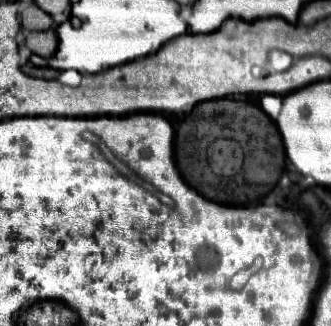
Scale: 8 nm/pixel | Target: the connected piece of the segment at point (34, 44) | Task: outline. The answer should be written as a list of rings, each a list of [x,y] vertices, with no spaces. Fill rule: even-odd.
[[[49,30],[49,32],[29,32],[25,36],[25,46],[33,54],[49,58],[57,50],[57,34],[55,34],[55,30]]]

